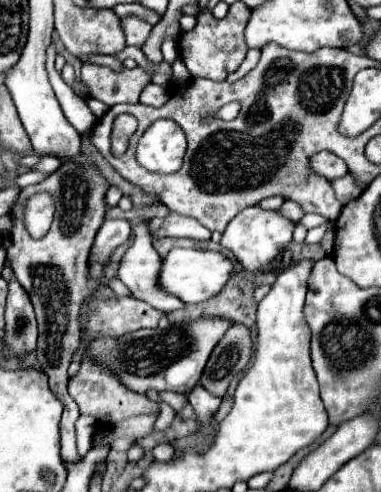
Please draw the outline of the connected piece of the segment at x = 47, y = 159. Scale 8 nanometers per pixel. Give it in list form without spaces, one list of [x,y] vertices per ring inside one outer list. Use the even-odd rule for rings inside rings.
[[[42,156],[40,164],[34,166],[34,170],[40,170],[40,172],[46,172],[46,174],[52,174],[54,170],[58,170],[62,164],[62,160],[54,158],[54,156]]]

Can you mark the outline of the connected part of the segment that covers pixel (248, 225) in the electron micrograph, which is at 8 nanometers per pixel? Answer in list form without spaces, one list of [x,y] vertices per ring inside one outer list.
[[[258,204],[242,210],[238,216],[230,220],[222,234],[222,246],[232,250],[236,260],[246,268],[246,270],[260,270],[268,262],[272,262],[284,246],[292,242],[292,232],[294,232],[294,222],[286,220],[278,210],[262,210]]]

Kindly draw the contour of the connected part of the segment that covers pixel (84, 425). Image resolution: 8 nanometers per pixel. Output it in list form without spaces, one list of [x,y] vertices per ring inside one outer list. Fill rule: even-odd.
[[[80,416],[76,420],[76,442],[78,442],[78,454],[86,456],[86,452],[92,448],[94,438],[94,418],[92,416]]]

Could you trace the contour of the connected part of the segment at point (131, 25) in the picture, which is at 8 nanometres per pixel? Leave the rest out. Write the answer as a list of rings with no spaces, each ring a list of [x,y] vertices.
[[[126,16],[126,18],[120,18],[120,24],[122,24],[122,30],[126,34],[126,44],[136,44],[136,46],[142,46],[144,40],[150,36],[150,30],[152,26],[138,18],[138,16]]]

